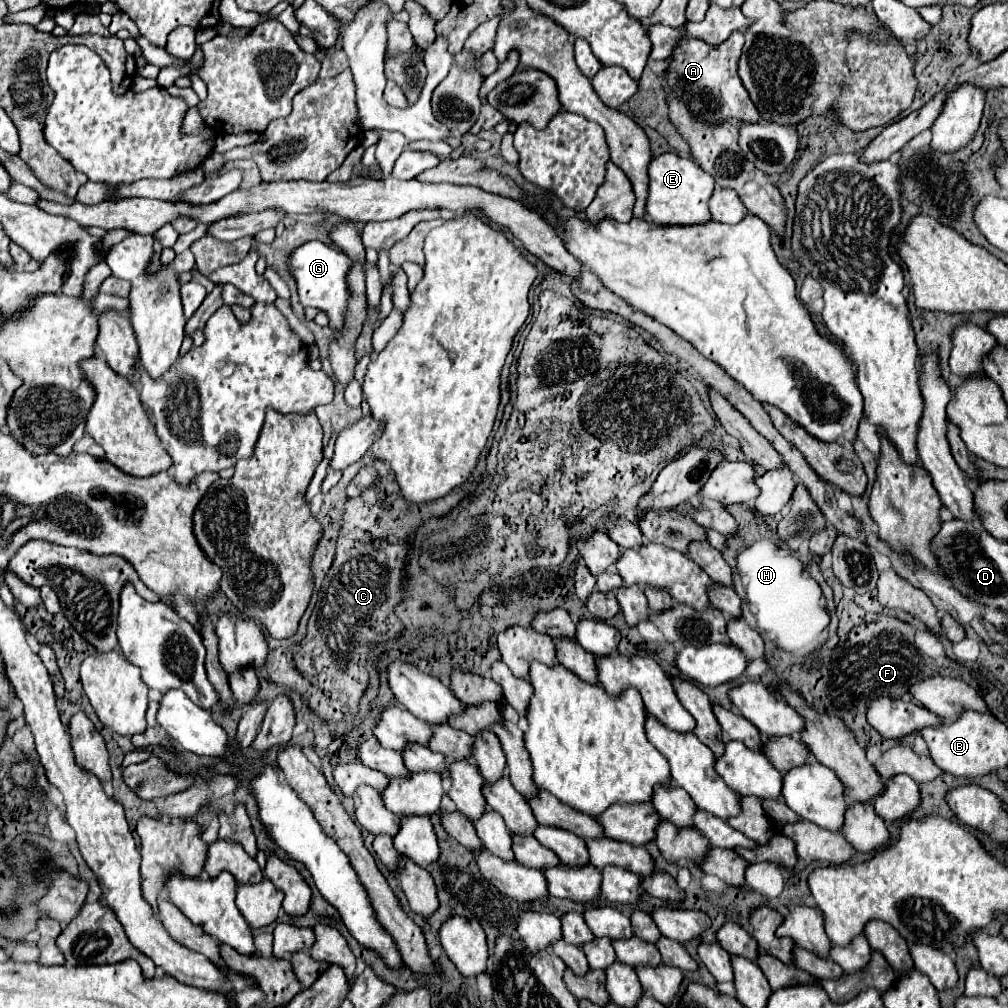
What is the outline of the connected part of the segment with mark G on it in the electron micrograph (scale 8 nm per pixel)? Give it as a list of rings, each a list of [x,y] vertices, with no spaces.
[[[307,242],[299,246],[289,260],[289,268],[297,280],[299,290],[299,302],[301,306],[313,306],[329,316],[329,326],[335,332],[343,330],[345,324],[345,312],[347,312],[347,300],[349,300],[349,284],[347,284],[347,272],[351,270],[351,258],[345,252],[335,250],[333,246],[327,246],[323,242]]]

